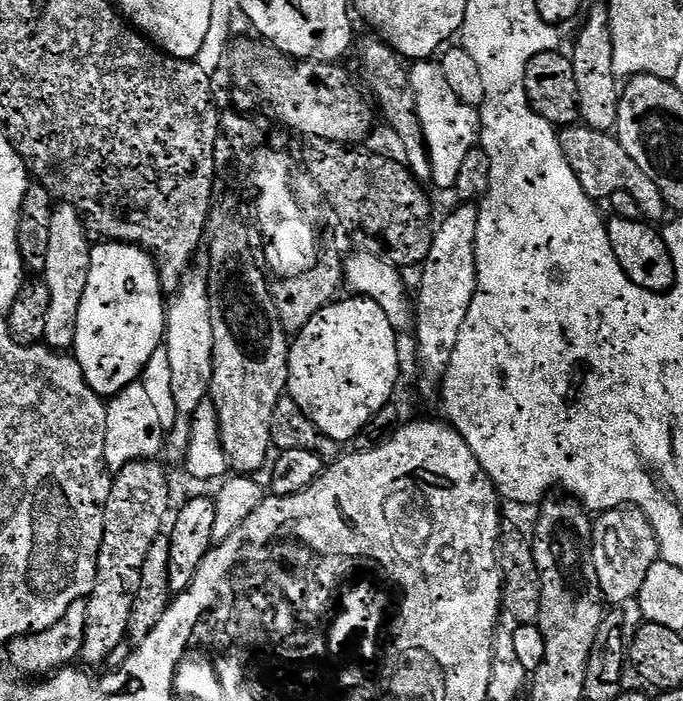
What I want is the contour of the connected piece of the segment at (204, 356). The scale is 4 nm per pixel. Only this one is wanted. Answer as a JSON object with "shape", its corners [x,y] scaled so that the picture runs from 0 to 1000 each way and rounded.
{"shape":[[[277,387],[264,415],[250,424],[243,439],[243,495],[249,511],[249,553],[255,562],[258,599],[243,616],[243,650],[268,658],[281,629],[281,593],[306,569],[310,558],[310,506],[313,505],[313,465],[310,438],[305,424],[305,395],[297,387]]]}

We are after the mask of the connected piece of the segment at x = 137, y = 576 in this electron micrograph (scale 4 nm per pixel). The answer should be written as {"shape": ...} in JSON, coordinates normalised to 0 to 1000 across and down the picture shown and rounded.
{"shape":[[[217,655],[193,658],[176,673],[168,675],[164,686],[164,698],[161,699],[161,710],[155,716],[155,728],[152,729],[152,766],[149,767],[149,779],[143,790],[143,813],[141,815],[141,829],[138,830],[138,842],[133,850],[127,852],[129,857],[129,887],[126,890],[126,910],[123,912],[123,929],[120,932],[120,942],[124,949],[146,947],[170,923],[174,922],[180,913],[187,907],[187,889],[190,887],[190,876],[196,864],[196,853],[202,847],[202,836],[208,825],[208,802],[214,802],[214,785],[220,785],[220,779],[225,773],[228,765],[236,763],[237,753],[234,753],[234,736],[240,736],[246,730],[246,679],[240,675],[240,668],[234,663],[233,655]]]}

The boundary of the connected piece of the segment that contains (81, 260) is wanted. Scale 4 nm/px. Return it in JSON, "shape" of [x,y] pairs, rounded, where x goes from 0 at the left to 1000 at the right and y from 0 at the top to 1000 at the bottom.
{"shape":[[[83,290],[76,298],[70,321],[73,357],[67,357],[67,379],[61,398],[67,408],[73,408],[73,442],[67,448],[67,476],[63,489],[72,496],[100,499],[111,488],[114,437],[120,437],[120,419],[126,419],[126,397],[132,385],[132,362],[138,348],[123,310],[105,291]]]}

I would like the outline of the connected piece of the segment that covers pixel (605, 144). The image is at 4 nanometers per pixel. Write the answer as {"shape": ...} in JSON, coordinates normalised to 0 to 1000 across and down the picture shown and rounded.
{"shape":[[[832,180],[820,188],[820,207],[823,220],[829,220],[829,235],[852,260],[852,271],[864,284],[883,288],[889,287],[905,271],[917,271],[917,277],[928,277],[934,294],[940,294],[943,314],[949,317],[966,317],[975,304],[972,278],[969,271],[958,260],[958,254],[917,214],[911,214],[906,200],[900,193],[889,188],[873,188],[859,180]]]}

